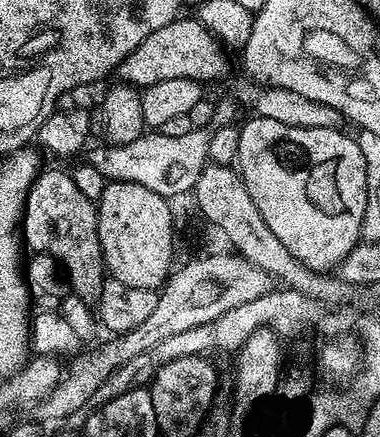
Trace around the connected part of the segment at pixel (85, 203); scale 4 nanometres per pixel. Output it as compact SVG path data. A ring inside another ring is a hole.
M52 168L36 177L24 203L22 240L33 253L44 252L57 260L68 278L71 295L85 302L99 301L106 269L96 229L96 204L78 190L71 171Z

